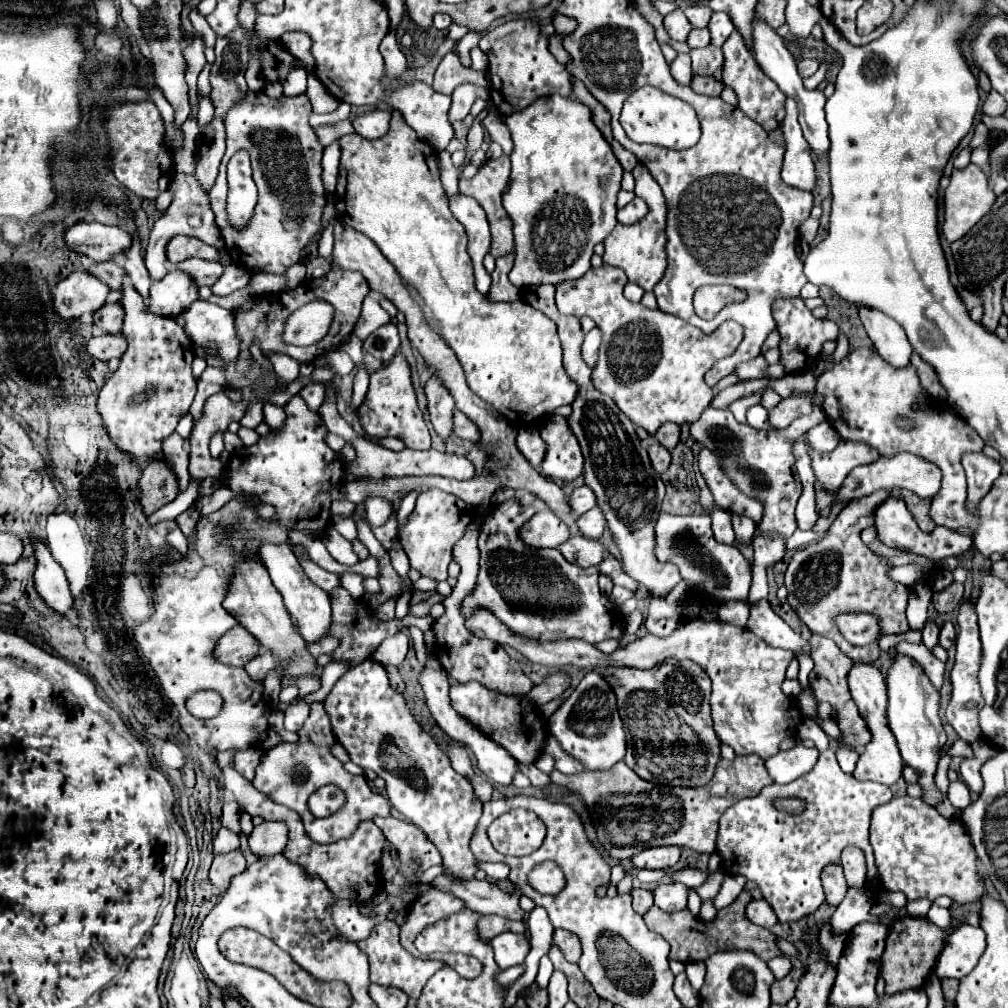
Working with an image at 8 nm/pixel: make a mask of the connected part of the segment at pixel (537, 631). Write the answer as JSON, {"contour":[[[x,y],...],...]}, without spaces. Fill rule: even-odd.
{"contour":[[[513,496],[499,506],[495,506],[489,516],[481,522],[479,530],[479,576],[475,590],[463,600],[463,616],[467,618],[475,608],[487,608],[491,610],[503,624],[507,624],[513,632],[519,632],[523,636],[535,638],[535,640],[561,640],[561,638],[581,638],[587,640],[589,644],[609,640],[609,638],[619,638],[619,628],[613,618],[613,602],[609,596],[605,596],[599,590],[597,578],[599,570],[595,566],[591,568],[579,568],[571,562],[567,562],[559,550],[535,550],[529,548],[517,538],[517,530],[521,524],[525,524],[531,518],[531,508],[529,512],[521,506],[521,502]]]}

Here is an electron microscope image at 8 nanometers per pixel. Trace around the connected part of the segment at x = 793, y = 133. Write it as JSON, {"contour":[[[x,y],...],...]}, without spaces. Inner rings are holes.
{"contour":[[[795,100],[785,102],[785,120],[781,122],[783,142],[785,142],[785,158],[781,168],[781,178],[789,186],[801,190],[815,188],[815,168],[811,160],[811,148],[801,134],[801,126],[797,122],[797,104]]]}

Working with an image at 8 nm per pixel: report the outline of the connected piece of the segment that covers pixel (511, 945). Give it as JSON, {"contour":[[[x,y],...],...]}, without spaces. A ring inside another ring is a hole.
{"contour":[[[503,932],[491,940],[491,946],[495,952],[495,962],[501,970],[511,968],[515,964],[523,964],[525,956],[529,954],[529,942],[523,934]]]}

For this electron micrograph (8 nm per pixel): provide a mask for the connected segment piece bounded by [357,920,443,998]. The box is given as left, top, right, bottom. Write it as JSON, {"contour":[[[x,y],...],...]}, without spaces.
{"contour":[[[385,920],[371,932],[371,936],[363,942],[357,942],[357,946],[369,956],[369,966],[371,966],[371,982],[375,984],[385,984],[385,986],[395,986],[403,990],[409,998],[417,998],[427,984],[427,980],[443,968],[443,962],[437,960],[421,960],[411,956],[399,942],[400,927],[394,922]]]}

